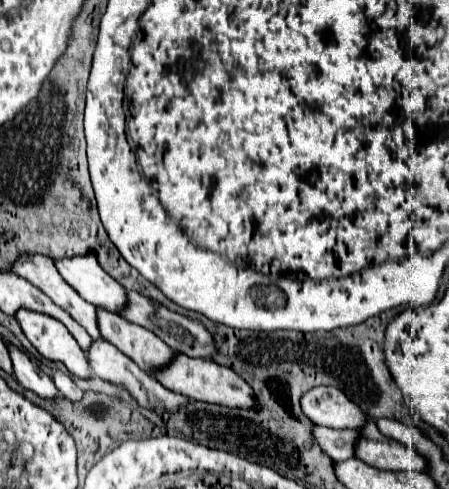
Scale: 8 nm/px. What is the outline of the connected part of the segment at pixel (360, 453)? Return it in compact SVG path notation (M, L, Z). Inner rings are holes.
M374 420L362 428L362 438L356 442L356 458L378 470L428 472L428 462L422 454L418 454L418 450L382 436L376 430Z

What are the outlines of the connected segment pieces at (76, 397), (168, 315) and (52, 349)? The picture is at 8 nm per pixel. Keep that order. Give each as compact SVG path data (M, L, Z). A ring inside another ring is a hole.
M54 370L54 376L52 378L54 378L54 384L56 384L56 388L60 390L60 394L64 398L68 398L70 402L80 402L80 398L84 396L84 392L74 384L74 380L66 372Z
M128 292L128 306L126 306L122 316L126 320L134 322L134 324L140 324L140 326L148 328L150 332L160 336L168 346L172 346L180 354L186 354L190 358L206 358L206 360L212 360L212 356L216 354L216 342L214 342L212 334L206 330L206 326L200 320L176 314L176 312L164 308L162 304L154 302L154 300L144 298L138 292Z
M20 310L16 314L16 320L20 322L22 332L30 340L30 344L44 358L52 362L62 362L76 378L92 378L86 352L78 346L78 342L64 324L60 324L52 316L30 310Z

